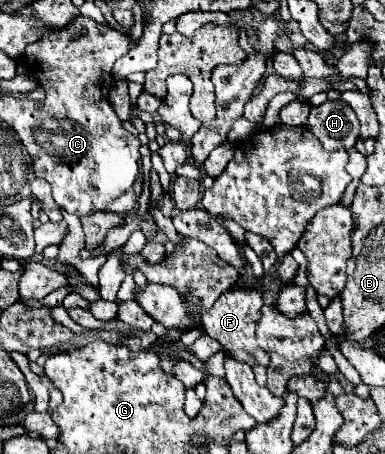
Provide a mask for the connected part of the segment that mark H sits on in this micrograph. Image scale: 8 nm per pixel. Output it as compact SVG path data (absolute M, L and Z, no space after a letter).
M328 99L320 107L312 107L306 125L327 151L352 149L358 139L356 113L340 99Z

